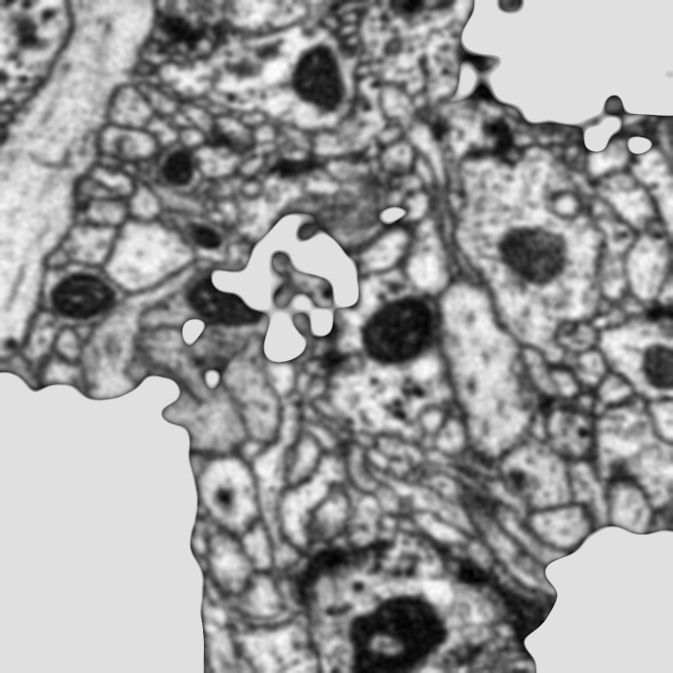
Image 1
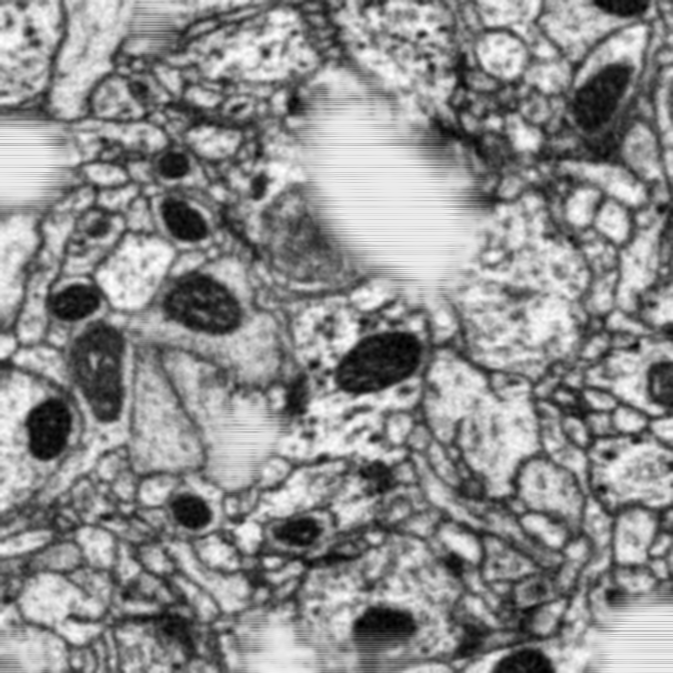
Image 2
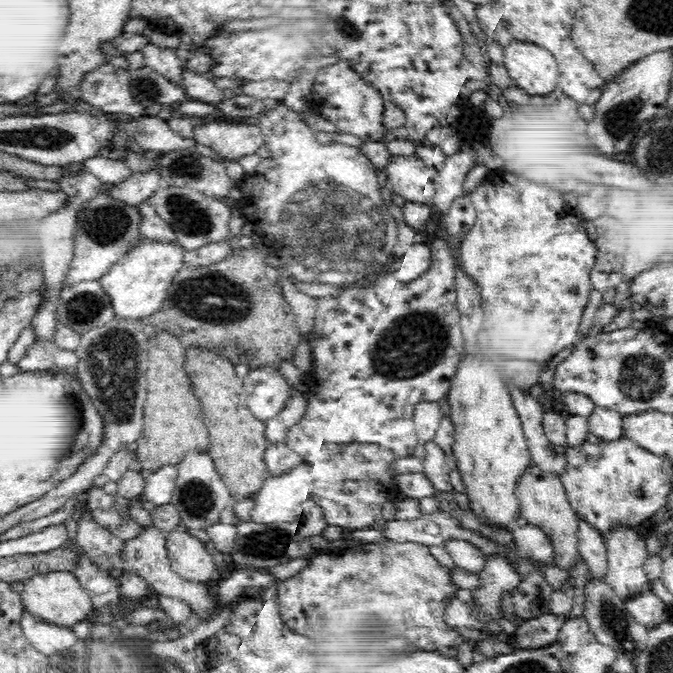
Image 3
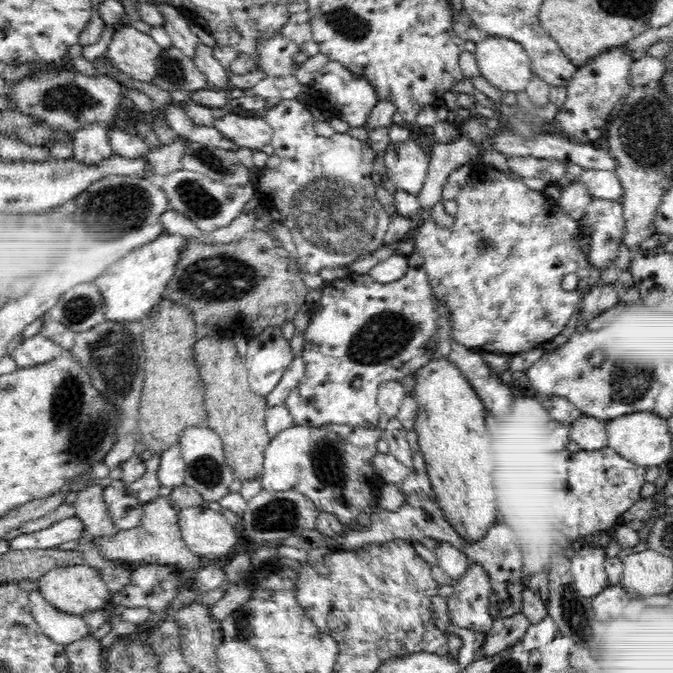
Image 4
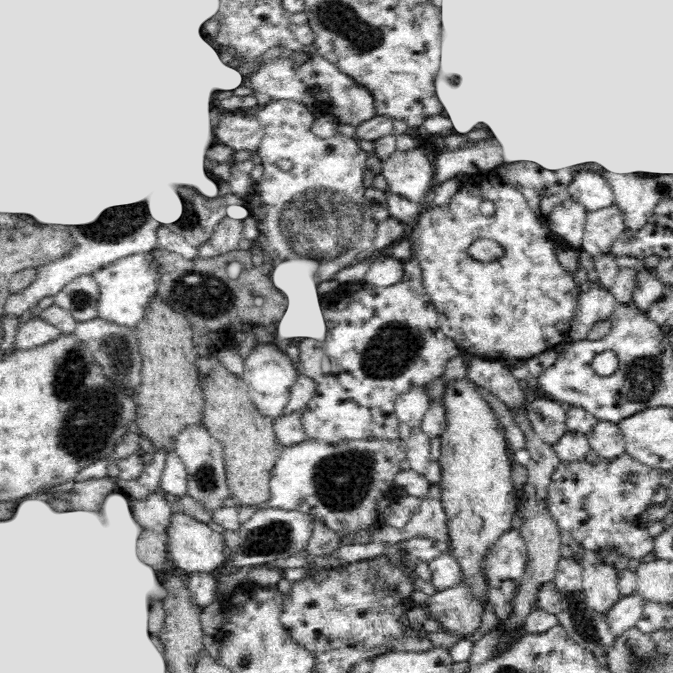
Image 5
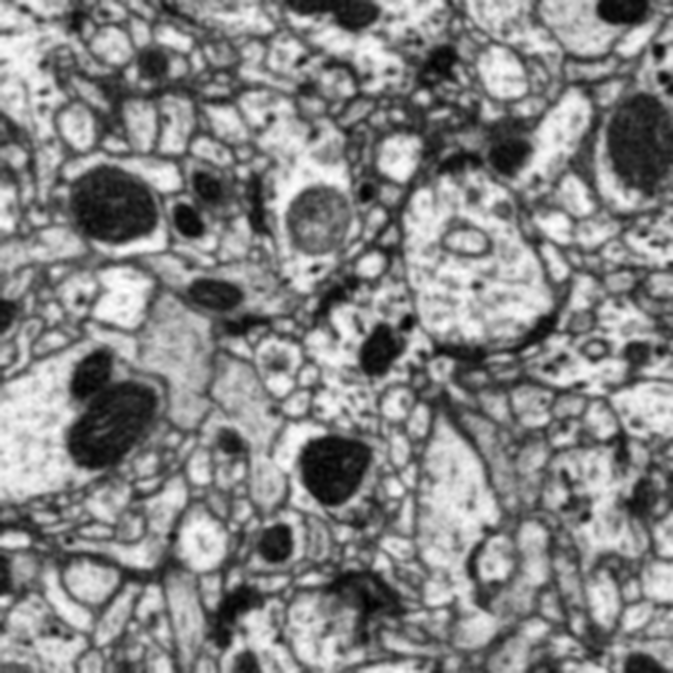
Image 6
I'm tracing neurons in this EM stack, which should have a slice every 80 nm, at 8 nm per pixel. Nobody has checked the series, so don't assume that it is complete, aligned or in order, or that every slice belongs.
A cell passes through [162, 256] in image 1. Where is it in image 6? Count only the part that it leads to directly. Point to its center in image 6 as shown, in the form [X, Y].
[127, 287]

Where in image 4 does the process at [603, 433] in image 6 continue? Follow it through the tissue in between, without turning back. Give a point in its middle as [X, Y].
[590, 435]

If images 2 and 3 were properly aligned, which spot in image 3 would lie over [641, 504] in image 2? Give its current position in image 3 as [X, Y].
[629, 513]

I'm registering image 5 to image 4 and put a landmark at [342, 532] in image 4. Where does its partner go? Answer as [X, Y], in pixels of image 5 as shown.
[337, 548]

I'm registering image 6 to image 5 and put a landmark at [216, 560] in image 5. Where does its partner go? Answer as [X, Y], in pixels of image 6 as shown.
[224, 565]

